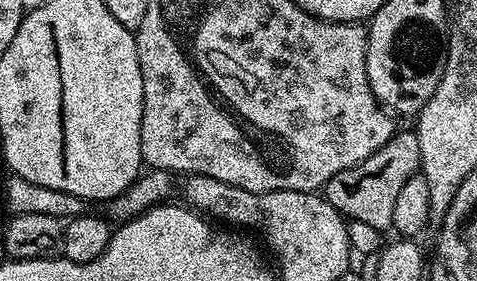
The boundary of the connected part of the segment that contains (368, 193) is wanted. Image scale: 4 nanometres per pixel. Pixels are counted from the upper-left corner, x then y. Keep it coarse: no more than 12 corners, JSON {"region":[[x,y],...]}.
{"region":[[416,132],[325,184],[349,221],[392,230],[395,198],[421,167]]}

